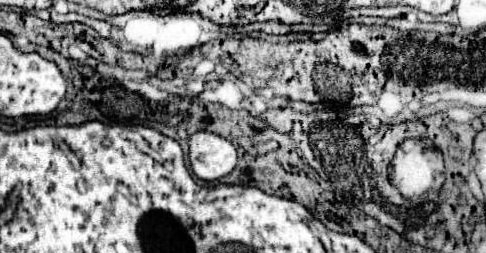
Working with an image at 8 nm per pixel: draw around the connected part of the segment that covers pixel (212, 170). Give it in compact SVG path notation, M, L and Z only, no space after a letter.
M200 131L190 137L190 167L202 181L218 181L236 167L236 147L214 133Z

